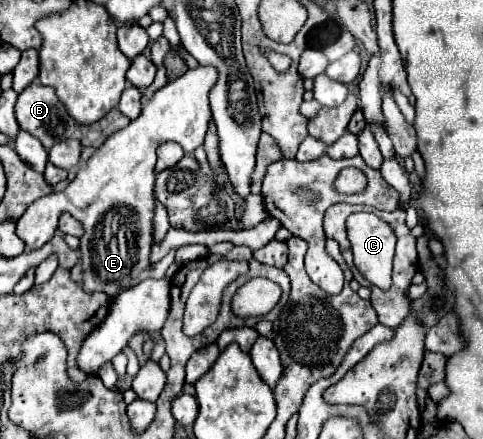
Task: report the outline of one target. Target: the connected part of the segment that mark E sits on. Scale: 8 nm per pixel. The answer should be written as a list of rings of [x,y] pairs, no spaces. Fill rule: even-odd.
[[[197,66],[157,90],[143,106],[139,118],[111,134],[65,190],[43,196],[25,210],[25,214],[17,220],[17,234],[25,246],[35,250],[49,242],[57,230],[61,214],[69,212],[85,228],[79,248],[85,290],[113,296],[121,288],[129,286],[133,278],[149,268],[149,250],[153,244],[151,218],[155,202],[155,150],[159,144],[173,140],[191,154],[203,144],[211,124],[209,92],[215,82],[217,68]]]

